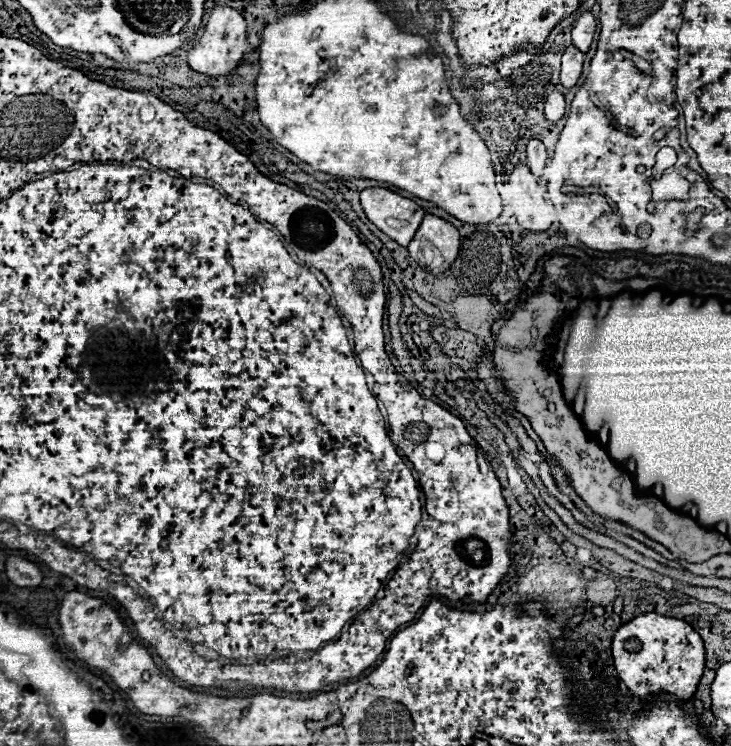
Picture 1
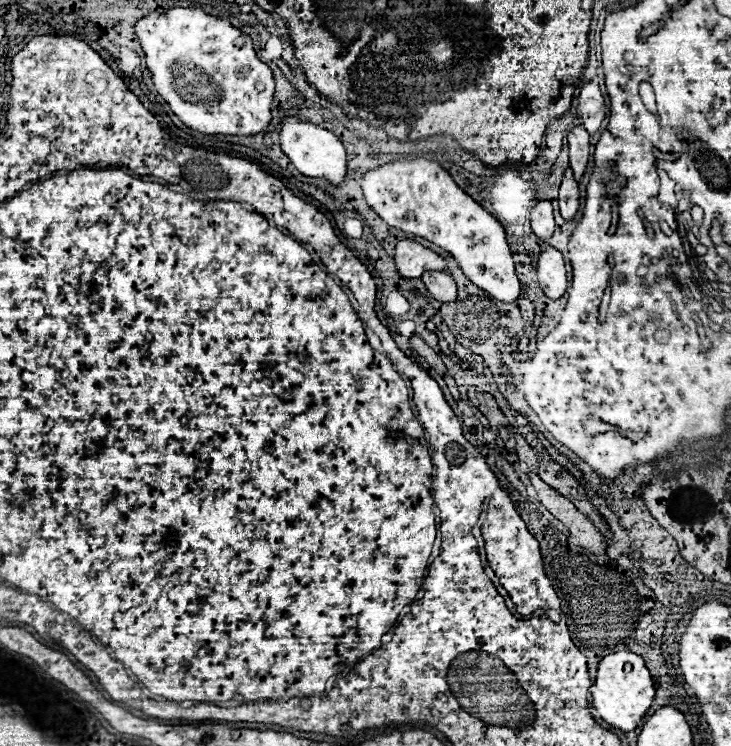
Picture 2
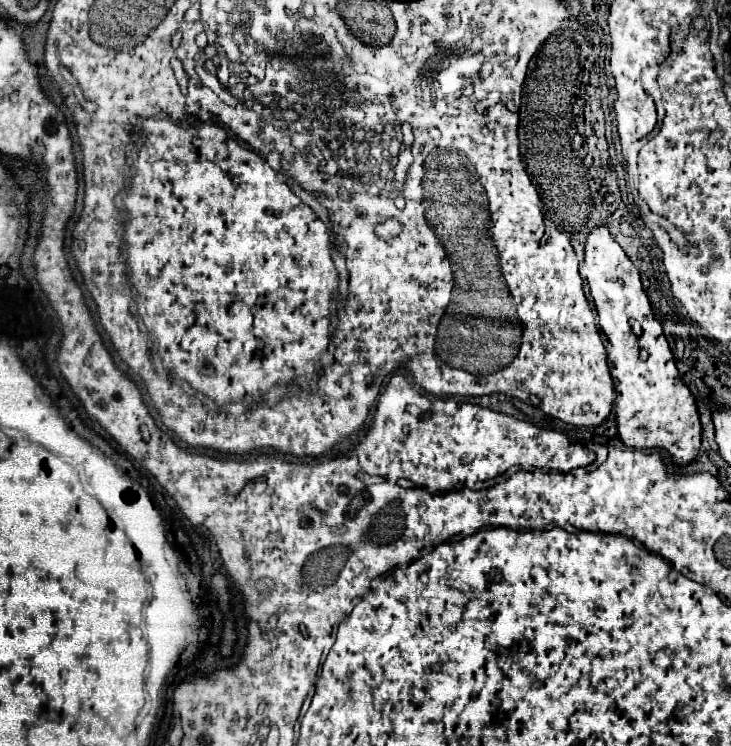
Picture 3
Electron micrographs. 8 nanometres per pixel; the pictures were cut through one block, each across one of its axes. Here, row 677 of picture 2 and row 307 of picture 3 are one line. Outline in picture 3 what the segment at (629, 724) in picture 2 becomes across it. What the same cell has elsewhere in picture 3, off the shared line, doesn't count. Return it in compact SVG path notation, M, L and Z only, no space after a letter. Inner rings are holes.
M596 228L586 238L584 278L596 304L598 328L608 340L608 358L612 360L618 394L616 424L620 440L626 446L662 450L676 466L694 462L702 440L696 400L678 374L662 324L654 318L650 300L642 290L638 268L606 228Z

